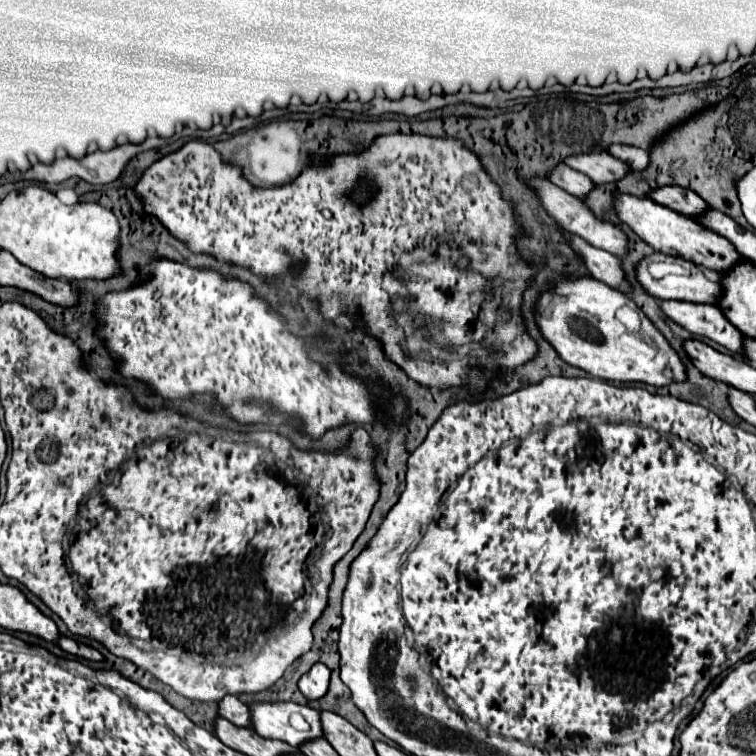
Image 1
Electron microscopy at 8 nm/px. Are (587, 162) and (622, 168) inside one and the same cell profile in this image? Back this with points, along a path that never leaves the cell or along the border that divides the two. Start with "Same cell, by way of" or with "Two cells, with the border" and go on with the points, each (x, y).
Same cell, by way of (605, 163)

